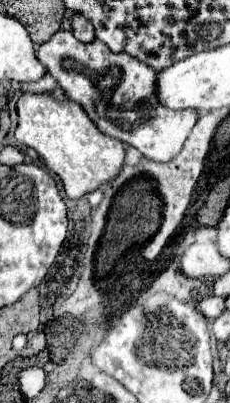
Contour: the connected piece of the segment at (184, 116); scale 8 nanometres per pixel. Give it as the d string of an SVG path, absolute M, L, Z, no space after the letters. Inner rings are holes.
M60 29L50 41L40 45L36 57L58 81L64 95L82 105L86 115L104 135L136 147L148 159L170 161L176 157L198 121L198 113L192 109L172 111L158 105L158 99L154 97L154 81L158 75L156 69L150 69L150 65L144 65L128 53L112 53L110 47L98 39L92 43L82 43L72 37L72 31ZM126 109L134 109L134 115L120 115Z

